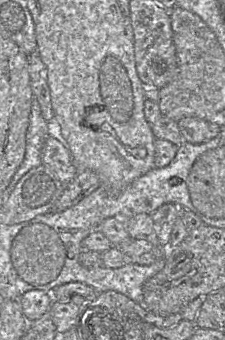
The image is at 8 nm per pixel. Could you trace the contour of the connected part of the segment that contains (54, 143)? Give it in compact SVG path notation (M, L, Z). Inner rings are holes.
M49 135L42 150L42 162L64 185L77 175L71 154L60 137Z

